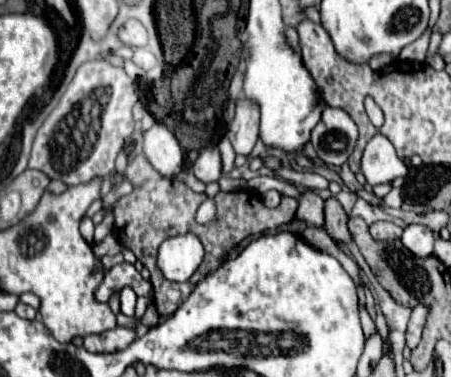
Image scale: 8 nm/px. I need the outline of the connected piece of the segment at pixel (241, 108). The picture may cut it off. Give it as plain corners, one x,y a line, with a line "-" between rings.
246,97
236,99
236,117
228,125
228,139
234,145
236,153
250,155
256,141
258,141
258,125
260,125
260,111
256,109
254,101

